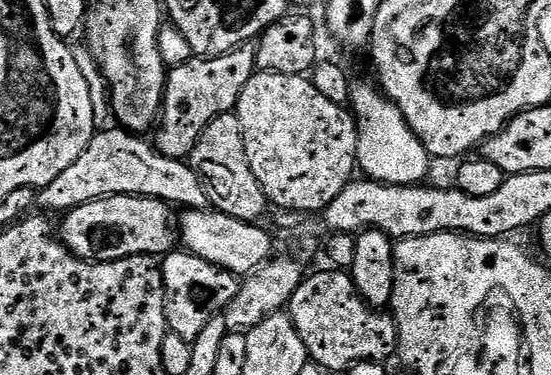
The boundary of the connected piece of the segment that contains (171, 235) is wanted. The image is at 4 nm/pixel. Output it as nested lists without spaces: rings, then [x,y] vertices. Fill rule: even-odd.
[[[130,194],[96,198],[64,215],[59,237],[61,243],[84,262],[114,262],[140,254],[164,256],[174,253],[179,246],[179,226],[172,212],[170,203],[157,198]]]

